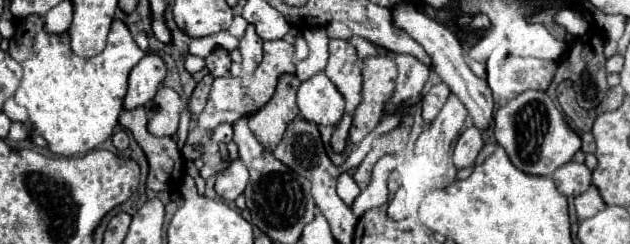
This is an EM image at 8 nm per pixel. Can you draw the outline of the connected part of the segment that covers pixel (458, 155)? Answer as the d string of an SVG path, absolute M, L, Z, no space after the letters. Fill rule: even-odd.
M471 126L467 128L457 144L455 144L455 150L453 150L453 162L457 168L467 168L467 166L473 166L479 150L483 148L483 138L481 138L481 130L477 126Z

